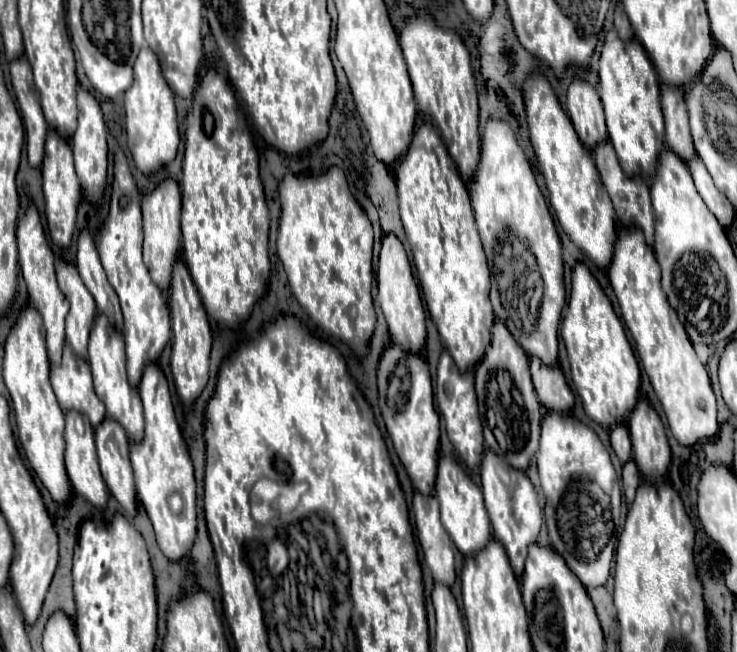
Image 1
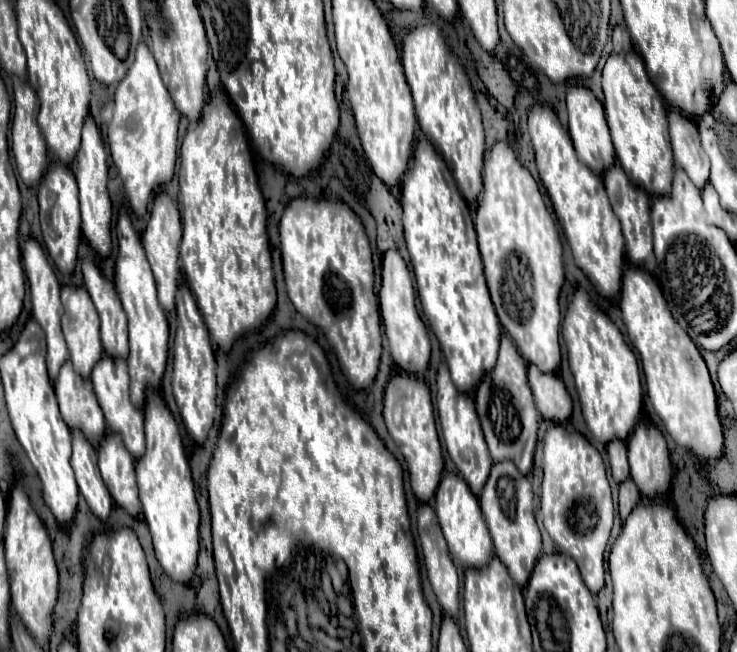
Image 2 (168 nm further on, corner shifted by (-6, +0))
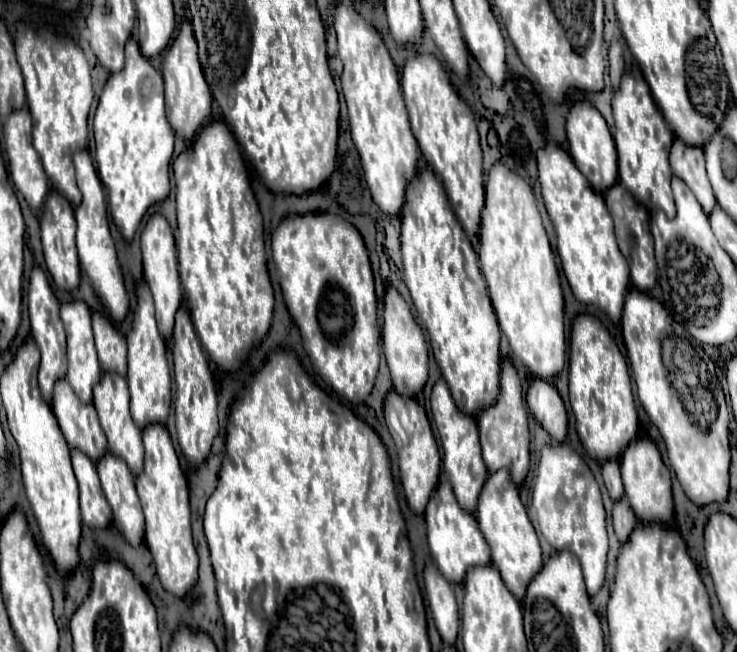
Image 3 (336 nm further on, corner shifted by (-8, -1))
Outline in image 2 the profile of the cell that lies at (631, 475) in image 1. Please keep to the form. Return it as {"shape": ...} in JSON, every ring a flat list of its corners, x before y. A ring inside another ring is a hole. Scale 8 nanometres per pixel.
{"shape":[[632,478,624,480,620,484,620,494,618,494,618,514,620,514,622,522,628,518,628,514,638,504,638,500,640,500,640,492,638,492,636,484,632,482]]}

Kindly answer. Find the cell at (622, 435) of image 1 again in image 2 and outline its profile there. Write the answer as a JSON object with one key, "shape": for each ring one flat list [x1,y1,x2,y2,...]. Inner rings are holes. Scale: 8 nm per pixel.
{"shape":[[612,440,608,444,608,458,610,458,610,472,614,482,624,482,630,476,628,470,628,454,626,454,626,444,622,440]]}

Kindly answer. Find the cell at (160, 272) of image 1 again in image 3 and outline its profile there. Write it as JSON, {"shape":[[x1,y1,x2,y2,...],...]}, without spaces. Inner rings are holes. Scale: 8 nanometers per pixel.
{"shape":[[154,213,144,231,142,231,142,259,144,259,144,279,150,285,154,303,156,303,156,321,162,337,170,341,174,329,174,315,182,303,182,285,178,277,178,259,176,259,176,239,168,219,162,213]]}

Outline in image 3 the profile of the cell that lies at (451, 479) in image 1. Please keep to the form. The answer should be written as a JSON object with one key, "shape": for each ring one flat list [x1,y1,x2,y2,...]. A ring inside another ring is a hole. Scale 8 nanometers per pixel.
{"shape":[[442,481,434,495,430,497,430,503,426,507,426,533,428,533,428,547,430,553,440,569,440,573,452,581,452,583,462,583,466,577,466,571,476,565,490,565,492,555,490,547,478,527,478,521,472,513,464,511,458,505,458,499,454,495,454,489,448,481]]}

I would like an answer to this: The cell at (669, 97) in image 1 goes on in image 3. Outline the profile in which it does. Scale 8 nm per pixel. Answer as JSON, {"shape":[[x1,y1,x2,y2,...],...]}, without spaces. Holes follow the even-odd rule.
{"shape":[[674,139,670,149,670,167,676,177,680,177,696,195,702,209,710,213,714,209,714,193,710,189,710,181,706,177,704,167,704,151,700,147,690,147,682,139]]}

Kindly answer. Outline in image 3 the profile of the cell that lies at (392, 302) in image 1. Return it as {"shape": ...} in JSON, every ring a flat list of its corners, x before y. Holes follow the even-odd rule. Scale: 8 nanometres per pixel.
{"shape":[[394,285,388,287,384,297,384,323,382,323,382,343,384,343,384,357,390,367,394,389,402,395,414,397,428,379,428,347,424,341,424,333,418,327,408,303,398,293]]}

